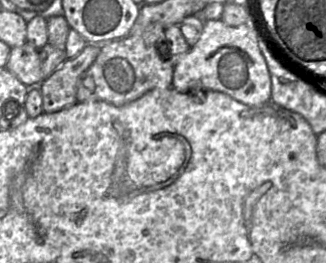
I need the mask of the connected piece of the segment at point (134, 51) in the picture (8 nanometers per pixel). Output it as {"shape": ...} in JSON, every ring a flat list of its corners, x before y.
{"shape":[[153,23,141,32,131,32,124,38,101,45,95,61,78,78,77,102,105,101,123,106,153,89,172,87,174,67,166,50,168,45,165,43,164,30,162,24]]}

